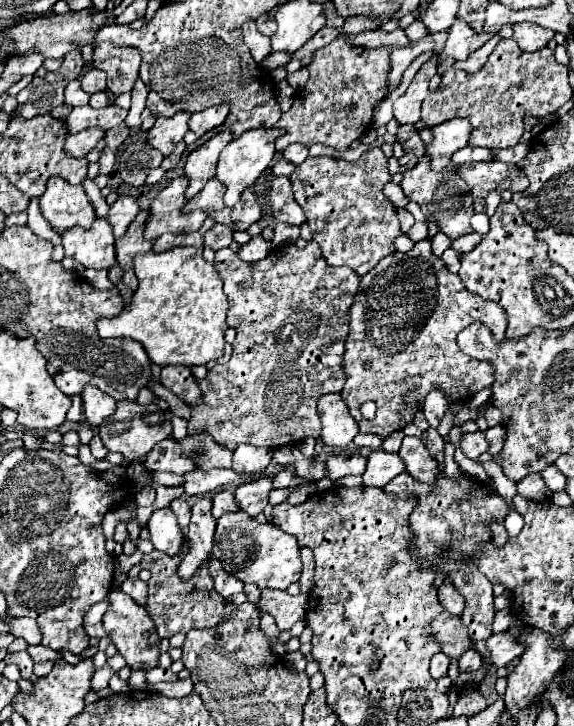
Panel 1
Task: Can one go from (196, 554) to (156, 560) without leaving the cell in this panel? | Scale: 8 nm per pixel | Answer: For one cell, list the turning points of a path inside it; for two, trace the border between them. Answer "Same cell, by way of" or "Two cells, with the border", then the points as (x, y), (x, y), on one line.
Two cells, with the border (185, 542), (187, 542), (188, 552), (178, 565), (178, 573), (181, 580), (190, 580), (194, 573), (202, 566), (202, 563), (207, 561)

